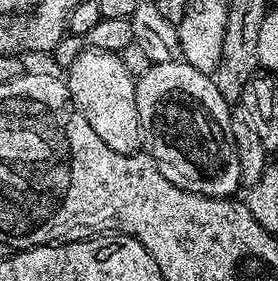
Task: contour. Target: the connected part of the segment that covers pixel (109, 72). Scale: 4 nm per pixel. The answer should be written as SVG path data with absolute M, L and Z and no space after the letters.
M82 48L81 54L67 67L67 84L77 109L91 123L95 135L111 147L111 151L135 153L142 148L143 130L141 112L135 103L137 83L123 67L119 53L109 53L105 49Z

